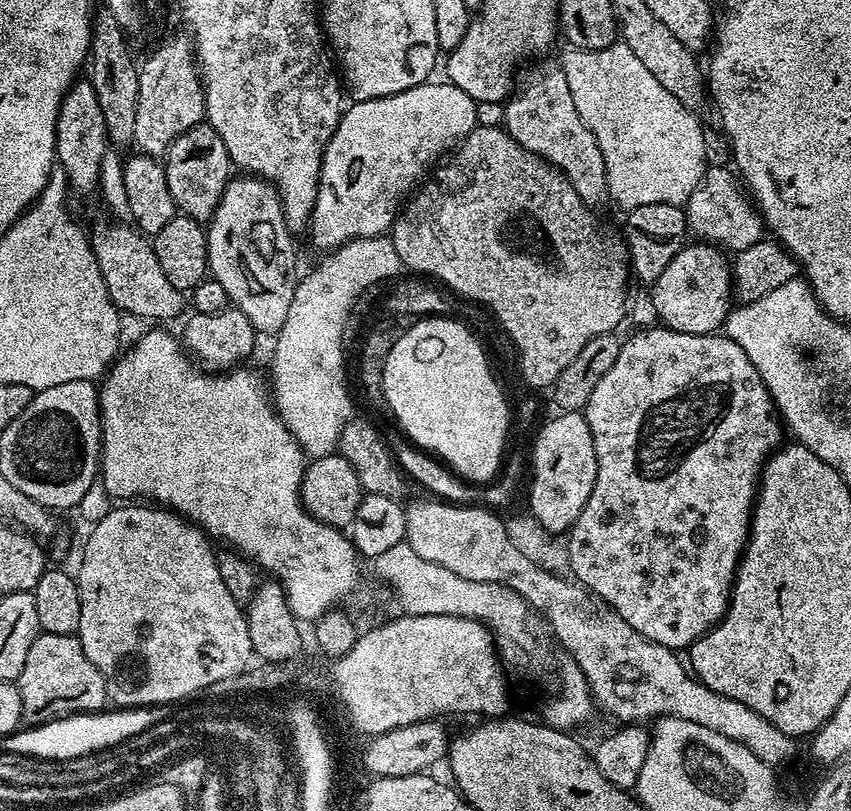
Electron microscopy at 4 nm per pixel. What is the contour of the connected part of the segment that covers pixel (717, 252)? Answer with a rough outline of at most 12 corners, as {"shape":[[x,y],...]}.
{"shape":[[685,243],[650,286],[663,327],[719,333],[734,307],[725,249]]}

